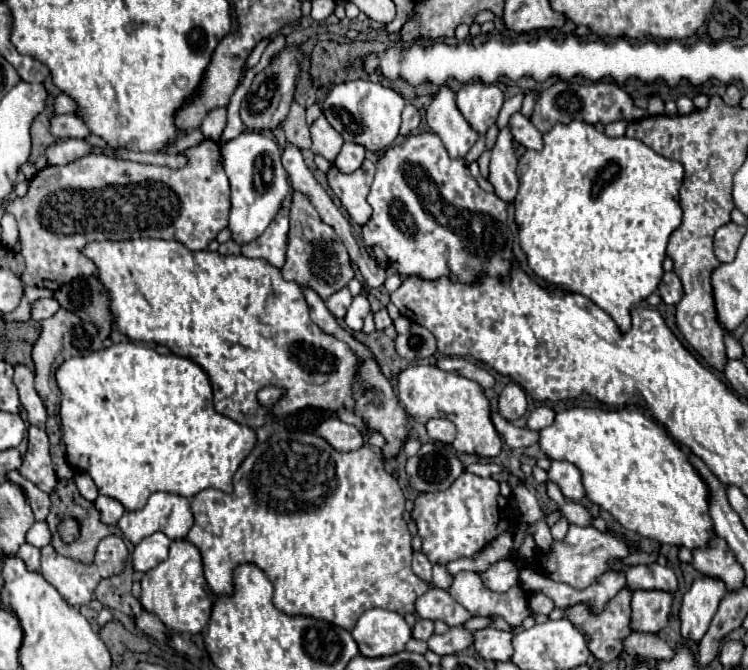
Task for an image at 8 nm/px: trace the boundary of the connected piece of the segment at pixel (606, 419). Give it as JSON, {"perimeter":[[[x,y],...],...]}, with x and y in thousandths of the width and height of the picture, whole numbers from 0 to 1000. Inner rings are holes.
{"perimeter":[[[765,609],[746,615],[741,630],[722,642],[719,666],[735,687],[765,690],[778,707],[783,743],[805,761],[816,764],[837,791],[853,794],[888,812],[917,815],[920,821],[944,815],[955,800],[952,776],[947,767],[947,725],[933,710],[917,678],[890,648],[890,642],[853,609]]]}

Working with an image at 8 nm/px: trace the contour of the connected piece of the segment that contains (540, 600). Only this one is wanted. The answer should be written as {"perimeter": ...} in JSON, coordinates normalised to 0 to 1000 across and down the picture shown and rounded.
{"perimeter":[[[714,884],[709,890],[709,907],[711,907],[714,916],[730,916],[733,919],[741,910],[741,899],[733,890],[727,890],[722,884]]]}

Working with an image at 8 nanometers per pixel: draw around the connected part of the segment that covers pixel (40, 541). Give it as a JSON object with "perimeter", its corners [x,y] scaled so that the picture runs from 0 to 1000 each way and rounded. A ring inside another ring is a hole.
{"perimeter":[[[48,779],[37,797],[35,797],[35,809],[48,815],[48,818],[59,818],[67,812],[67,791],[64,791],[64,782],[61,779]]]}

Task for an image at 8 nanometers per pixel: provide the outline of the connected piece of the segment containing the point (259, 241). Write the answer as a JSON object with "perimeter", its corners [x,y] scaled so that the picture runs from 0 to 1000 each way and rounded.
{"perimeter":[[[374,310],[374,316],[361,331],[353,349],[348,349],[342,358],[332,364],[324,364],[324,382],[353,385],[361,394],[377,400],[385,367],[385,319],[388,319],[385,310]]]}

